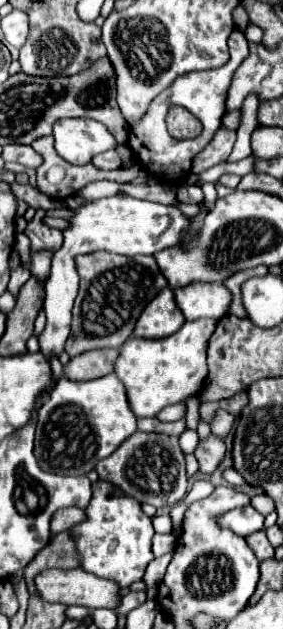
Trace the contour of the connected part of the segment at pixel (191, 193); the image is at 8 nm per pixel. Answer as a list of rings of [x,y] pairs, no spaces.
[[[180,186],[177,189],[177,200],[186,204],[199,204],[204,201],[204,194],[200,186]]]

